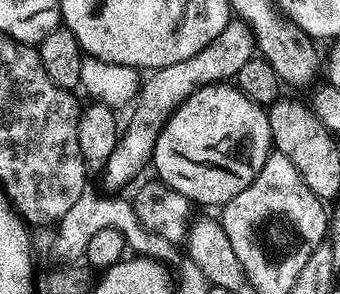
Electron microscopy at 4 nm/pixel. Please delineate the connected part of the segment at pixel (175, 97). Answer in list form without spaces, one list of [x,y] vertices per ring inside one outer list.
[[[230,19],[227,27],[223,27],[223,31],[219,31],[219,35],[215,35],[215,39],[211,39],[203,51],[191,55],[191,59],[183,59],[183,63],[171,63],[171,67],[152,70],[142,80],[141,90],[128,110],[129,122],[126,125],[124,122],[116,147],[105,164],[104,174],[120,175],[125,181],[137,176],[152,160],[155,143],[169,121],[169,116],[204,85],[225,83],[236,78],[239,67],[243,67],[243,63],[254,56],[255,42],[248,24],[240,19]]]

